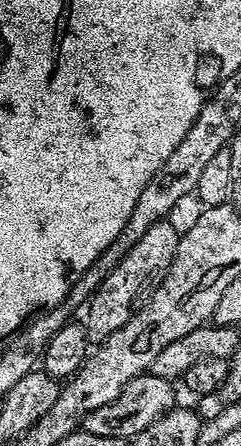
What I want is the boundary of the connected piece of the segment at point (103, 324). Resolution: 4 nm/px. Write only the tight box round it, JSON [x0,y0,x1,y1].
[82,221,181,343]

